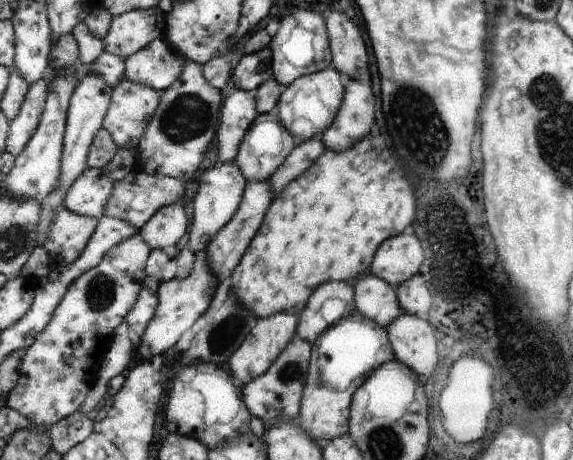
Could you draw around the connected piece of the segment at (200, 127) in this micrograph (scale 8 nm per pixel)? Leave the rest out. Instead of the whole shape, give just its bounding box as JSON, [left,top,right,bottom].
[138,60,221,183]

